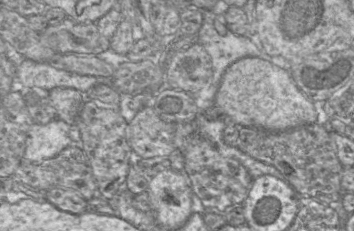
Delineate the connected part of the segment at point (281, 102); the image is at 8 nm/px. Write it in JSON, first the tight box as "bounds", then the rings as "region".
{"bounds":[215,57,321,132],"region":[[[244,57],[232,63],[224,72],[215,96],[218,107],[233,122],[245,127],[269,132],[282,132],[297,126],[321,121],[321,102],[310,100],[294,83],[290,73],[261,57]]]}

